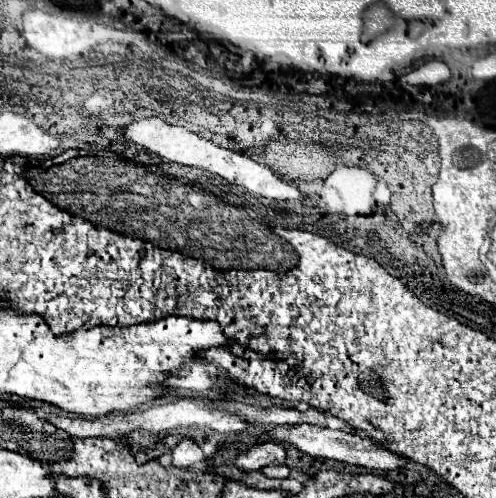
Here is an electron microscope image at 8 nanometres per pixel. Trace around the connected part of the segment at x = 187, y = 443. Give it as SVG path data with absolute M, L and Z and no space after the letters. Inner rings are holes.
M183 438L173 450L173 466L177 466L177 468L195 466L201 460L205 460L203 450L189 438Z

